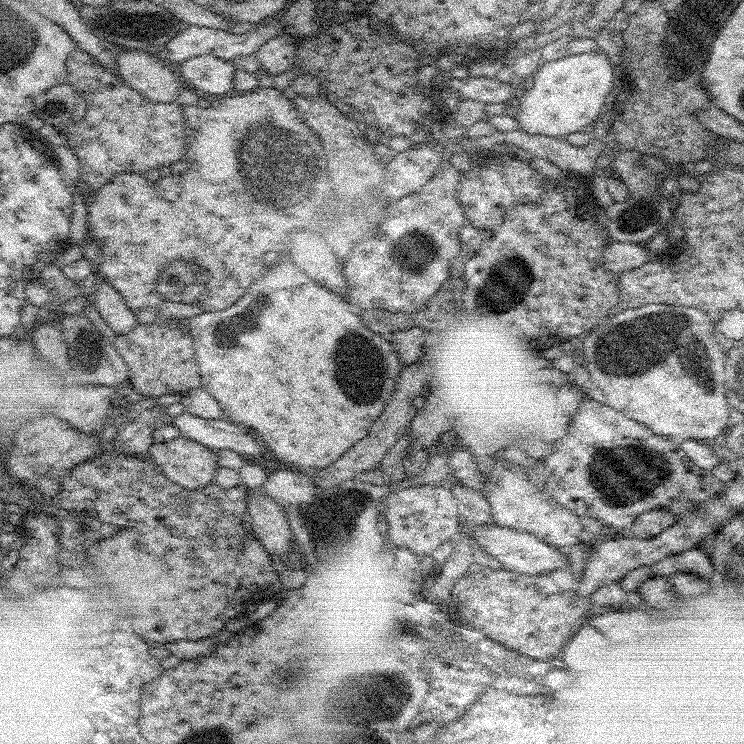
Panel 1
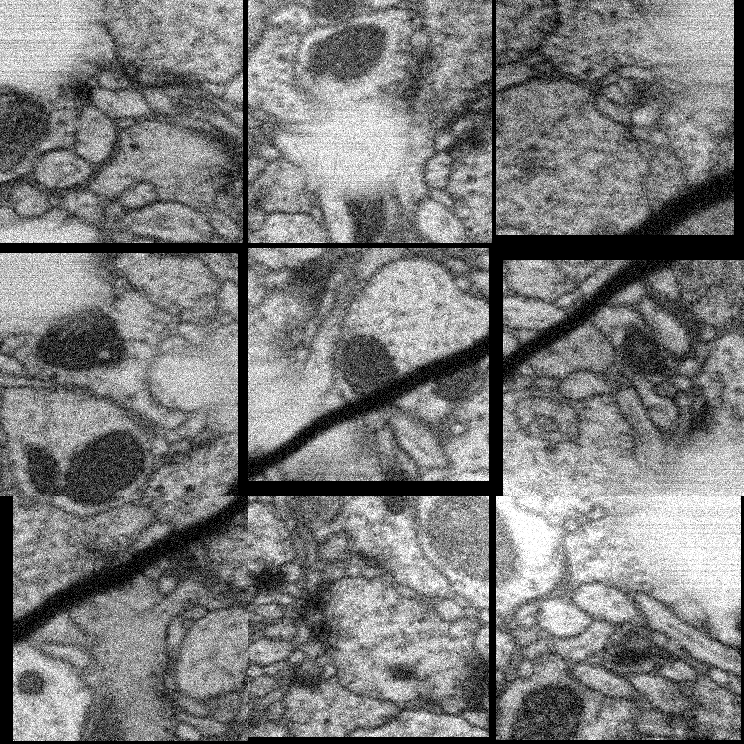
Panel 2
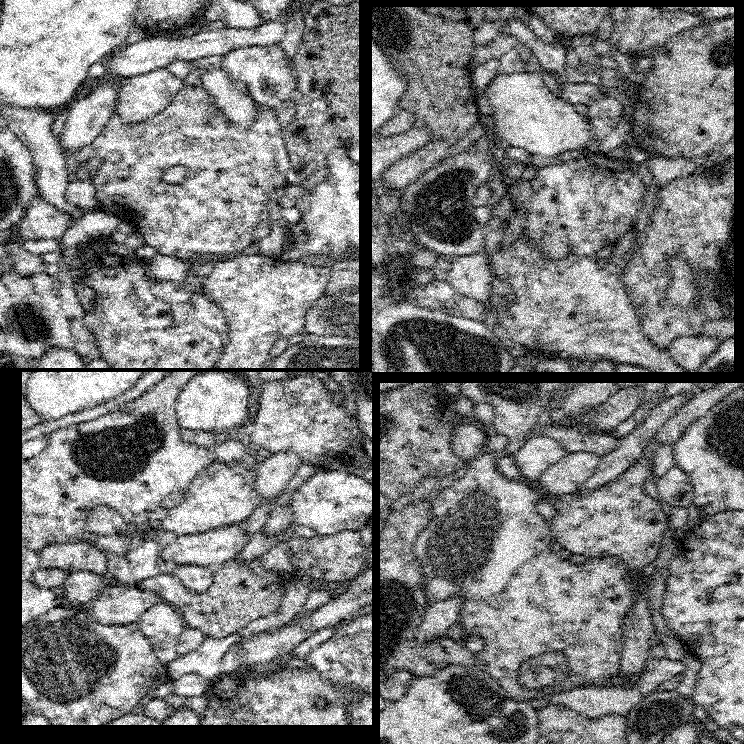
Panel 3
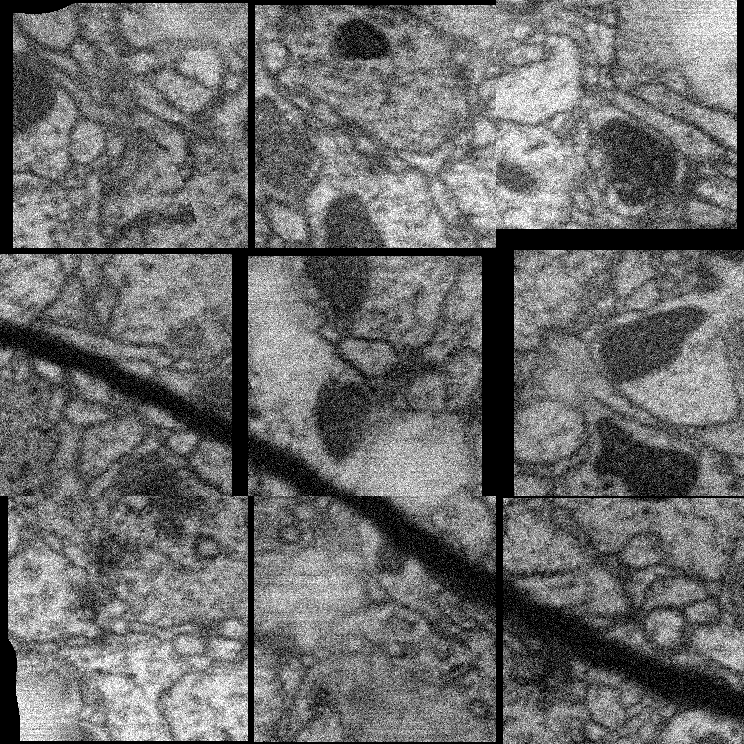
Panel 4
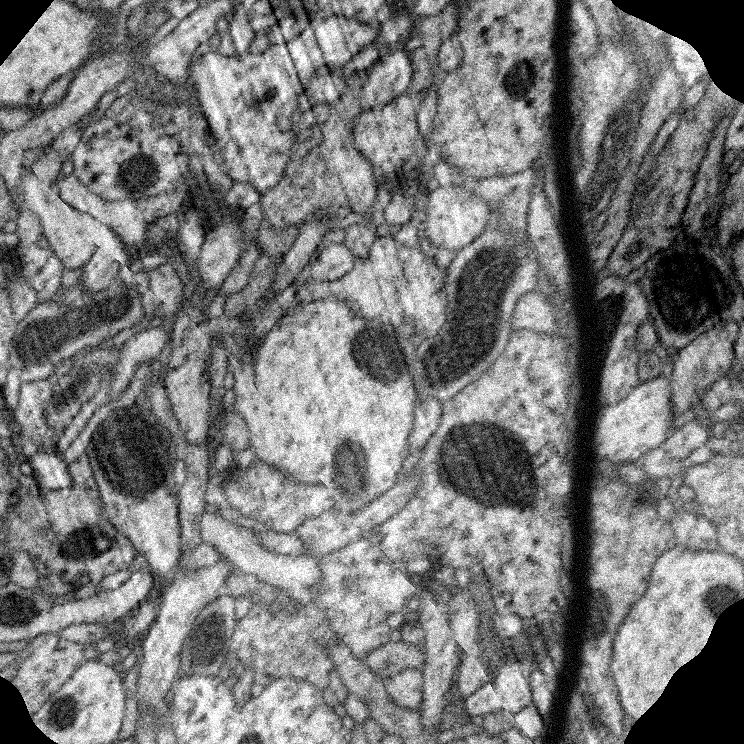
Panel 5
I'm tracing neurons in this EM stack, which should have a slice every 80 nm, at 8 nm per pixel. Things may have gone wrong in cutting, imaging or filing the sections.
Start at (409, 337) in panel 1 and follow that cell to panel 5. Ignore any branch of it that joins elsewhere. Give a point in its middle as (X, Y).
(427, 415)

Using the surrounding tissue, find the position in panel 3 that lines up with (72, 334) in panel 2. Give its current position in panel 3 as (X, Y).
(108, 462)

